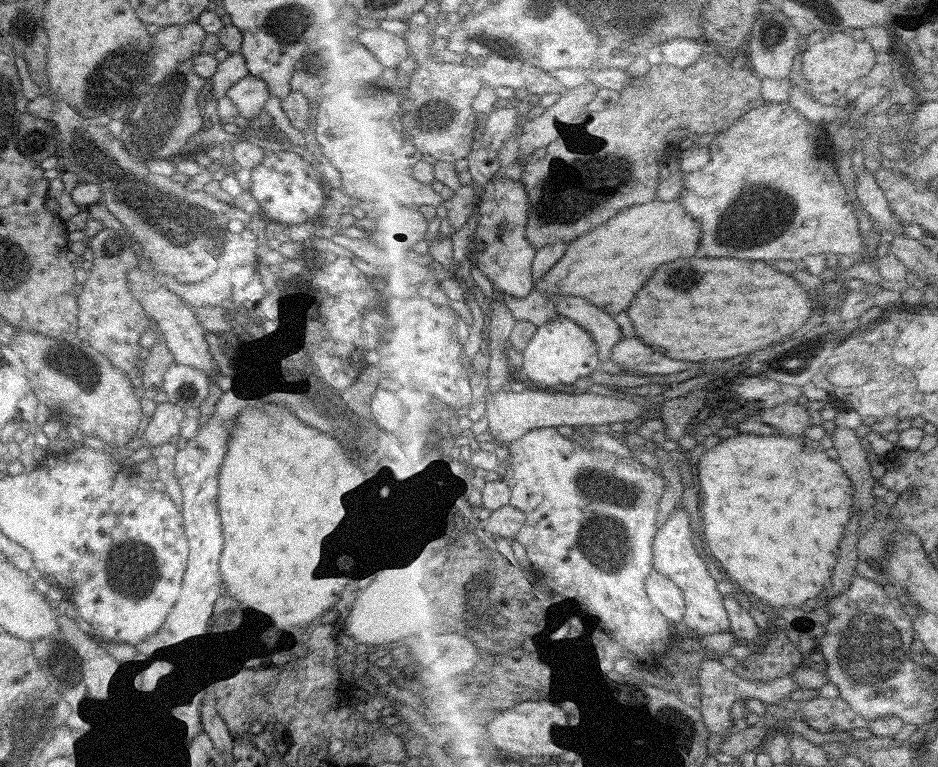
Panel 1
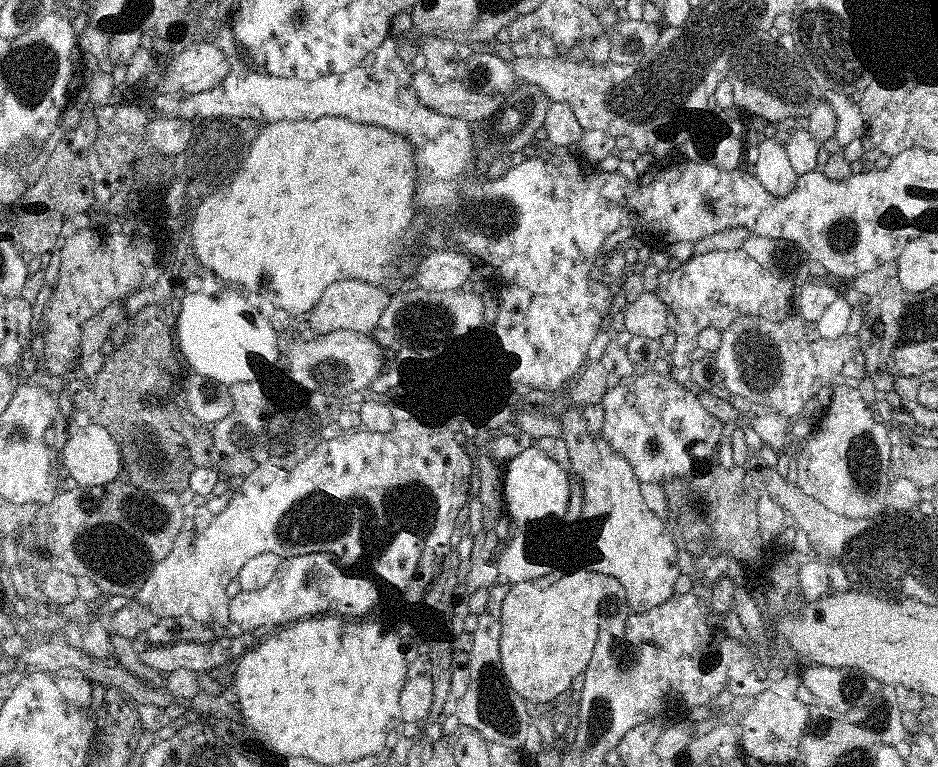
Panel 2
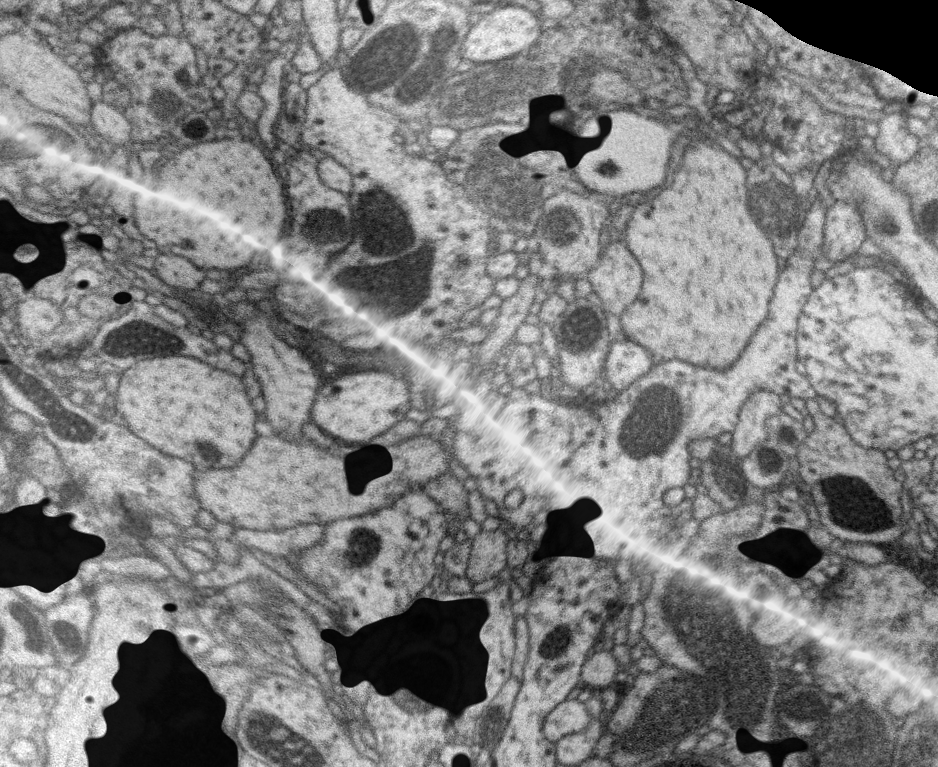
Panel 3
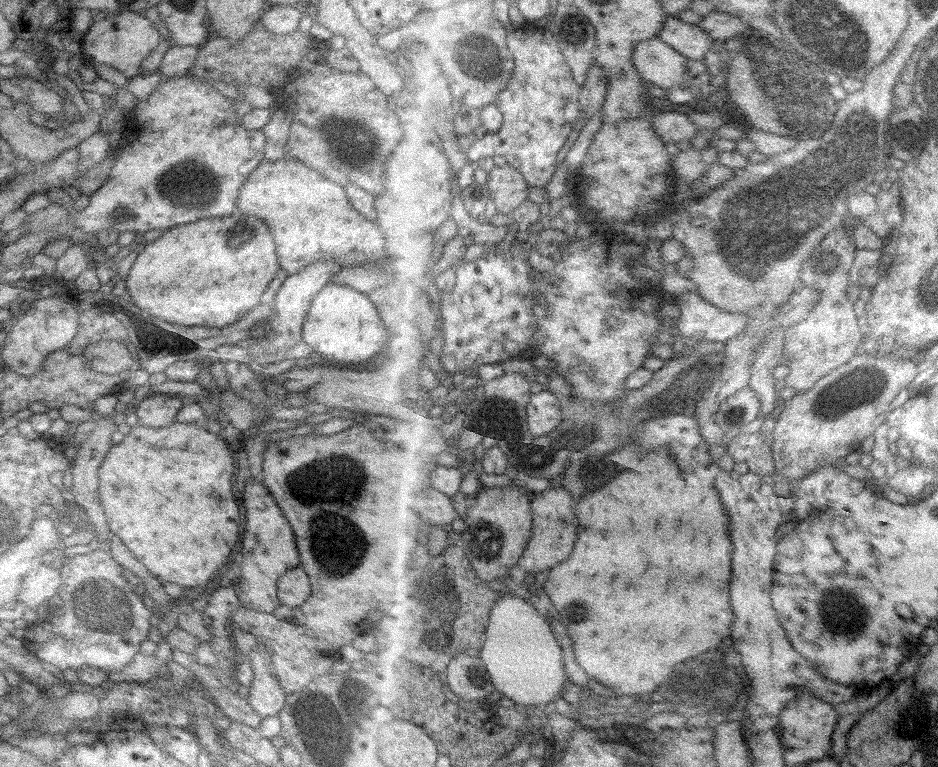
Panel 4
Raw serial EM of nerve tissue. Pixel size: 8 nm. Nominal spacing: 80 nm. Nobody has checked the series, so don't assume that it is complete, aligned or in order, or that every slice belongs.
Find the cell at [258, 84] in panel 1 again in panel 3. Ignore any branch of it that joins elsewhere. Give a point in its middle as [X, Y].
[570, 716]

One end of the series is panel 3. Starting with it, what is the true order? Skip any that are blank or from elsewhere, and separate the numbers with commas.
3, 2, 4, 1

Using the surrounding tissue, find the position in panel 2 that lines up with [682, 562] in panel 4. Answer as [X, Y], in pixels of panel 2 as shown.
[326, 167]

